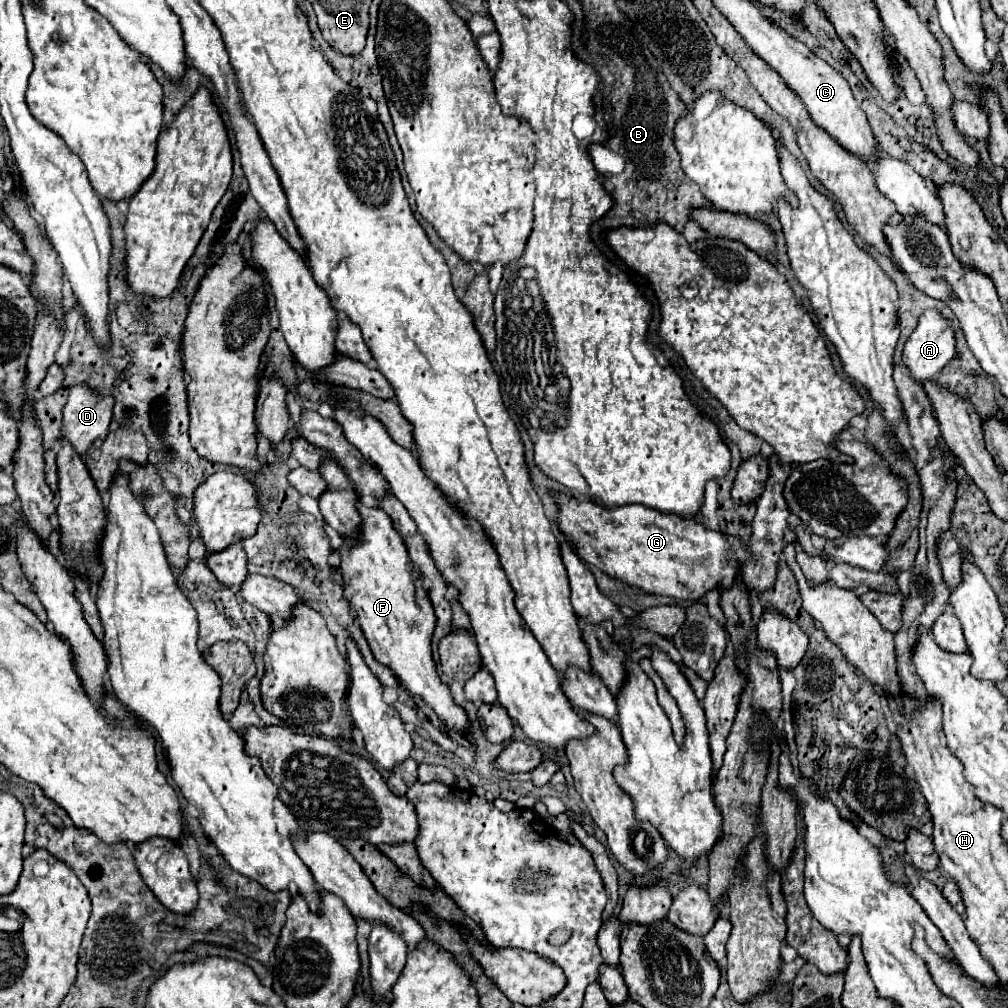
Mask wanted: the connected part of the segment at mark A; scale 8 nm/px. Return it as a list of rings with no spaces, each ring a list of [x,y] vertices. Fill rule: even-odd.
[[[926,310],[920,316],[906,344],[908,350],[902,352],[902,364],[920,384],[932,380],[954,358],[952,326],[936,310]]]

